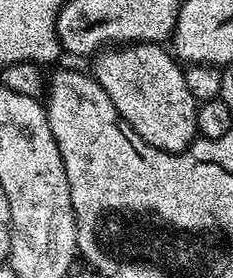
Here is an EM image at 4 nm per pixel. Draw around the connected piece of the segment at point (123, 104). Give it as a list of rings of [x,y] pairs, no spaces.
[[[155,42],[117,44],[105,48],[92,59],[91,73],[103,92],[111,96],[111,104],[155,148],[178,154],[198,137],[197,108],[199,103],[187,88],[182,63],[164,45]]]

